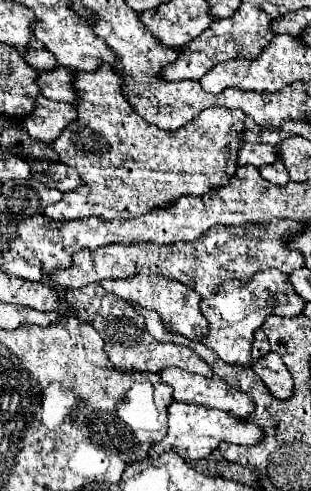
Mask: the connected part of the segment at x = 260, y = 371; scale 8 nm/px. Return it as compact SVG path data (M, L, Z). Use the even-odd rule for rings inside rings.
M267 353L265 357L261 357L253 365L253 371L265 383L269 393L275 395L275 399L283 401L293 397L293 377L277 353Z

